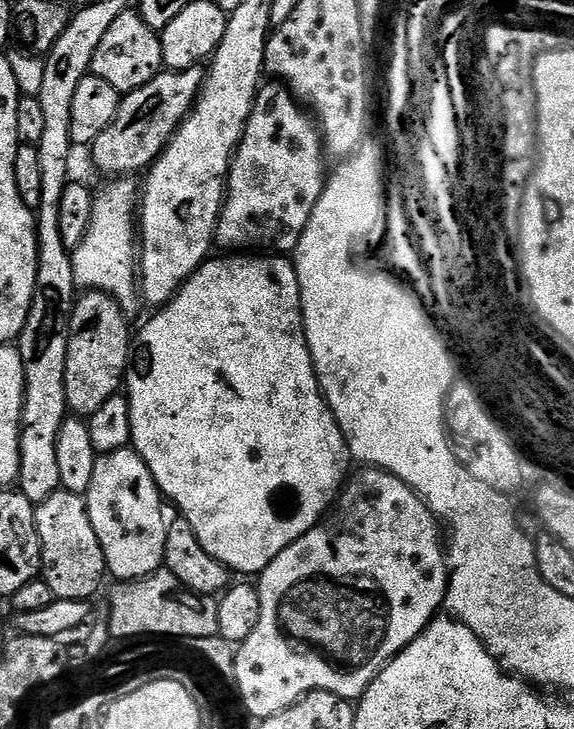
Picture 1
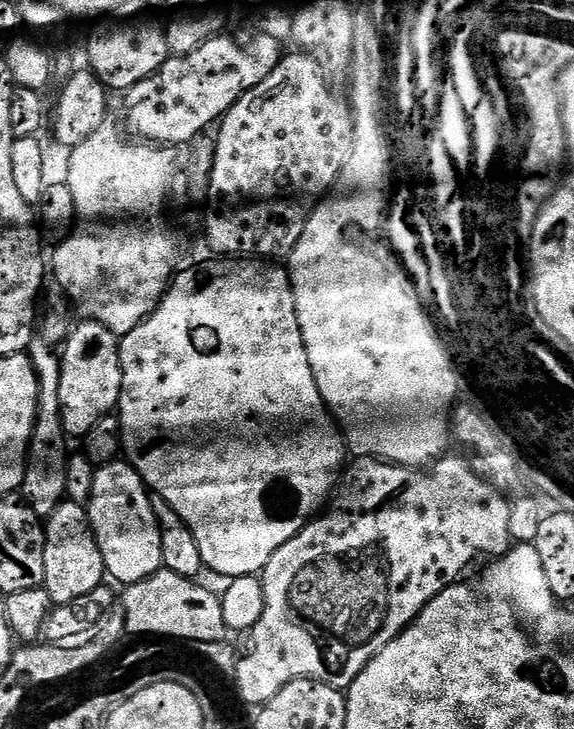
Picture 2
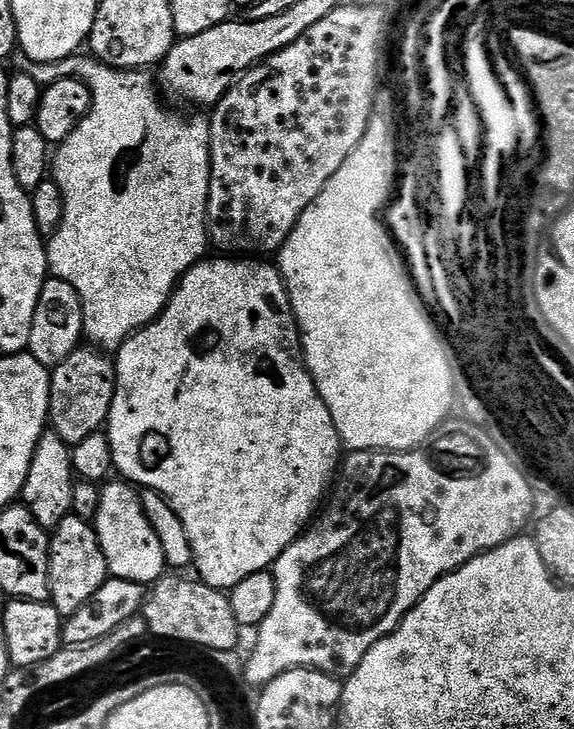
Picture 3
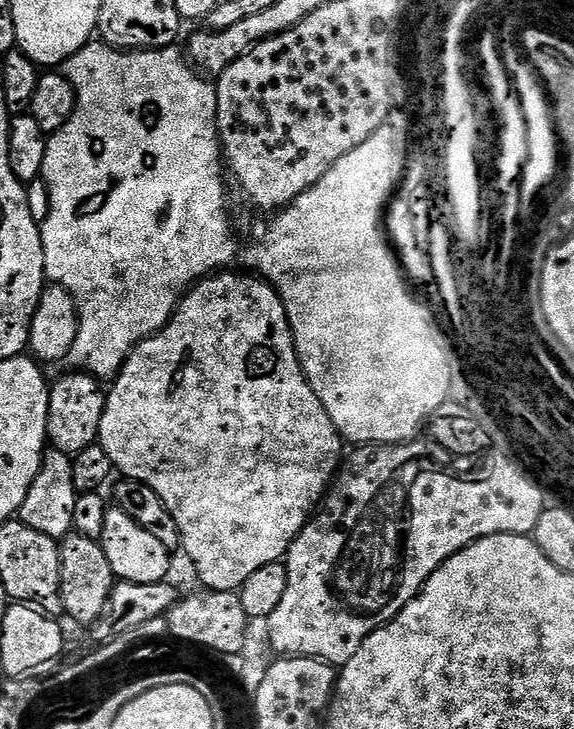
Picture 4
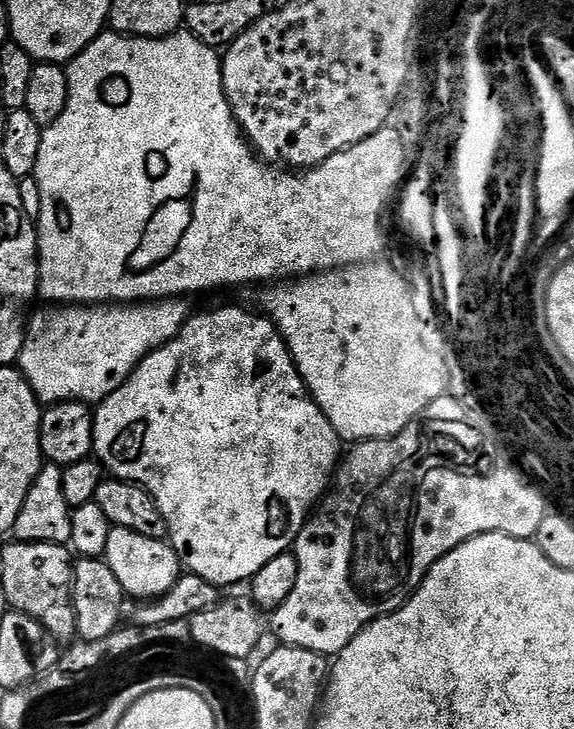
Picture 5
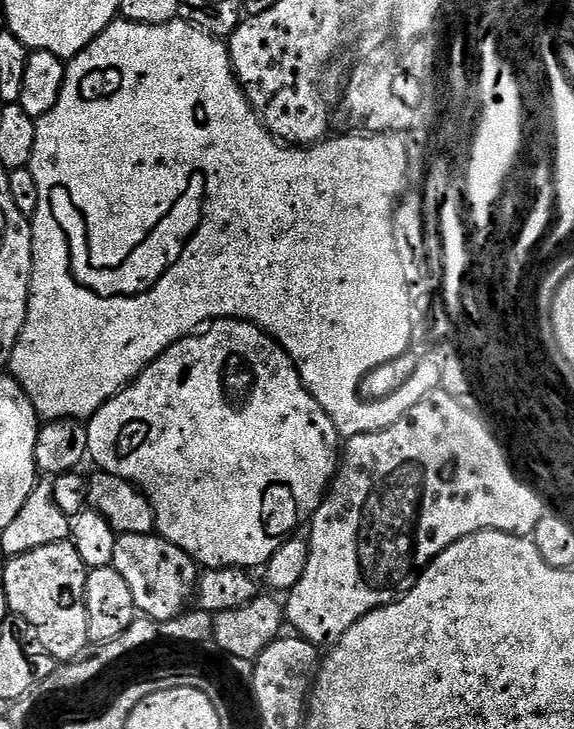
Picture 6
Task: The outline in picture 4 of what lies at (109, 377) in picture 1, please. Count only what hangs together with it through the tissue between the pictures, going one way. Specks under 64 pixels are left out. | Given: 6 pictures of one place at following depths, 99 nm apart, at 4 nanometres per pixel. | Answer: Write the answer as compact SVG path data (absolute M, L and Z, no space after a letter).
M72 370L69 373L69 376L64 376L61 380L51 381L48 390L46 434L48 444L55 451L74 457L86 450L86 446L99 441L106 396L102 388L100 392L101 381L97 377L83 370Z

